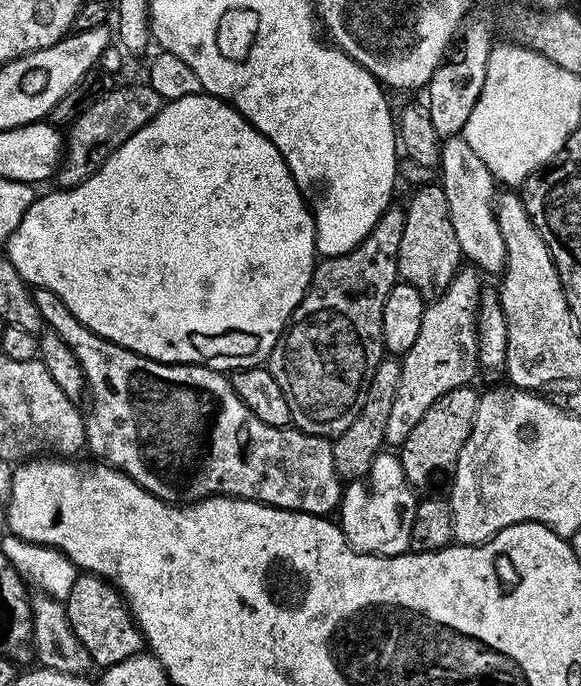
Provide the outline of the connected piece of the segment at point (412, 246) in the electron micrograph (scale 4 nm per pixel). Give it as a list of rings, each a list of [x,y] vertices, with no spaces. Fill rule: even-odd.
[[[436,182],[424,184],[409,198],[404,208],[404,229],[402,242],[398,242],[396,275],[403,283],[414,286],[425,302],[431,302],[442,295],[446,286],[450,286],[461,267],[462,253],[454,234],[454,222],[450,222],[450,206],[443,187]]]

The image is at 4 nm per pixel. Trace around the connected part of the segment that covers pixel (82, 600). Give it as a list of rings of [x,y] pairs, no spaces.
[[[91,574],[77,575],[68,595],[66,607],[70,626],[74,634],[78,634],[86,650],[90,650],[95,665],[105,668],[131,656],[141,655],[146,641],[140,635],[140,627],[133,620],[119,590],[102,577]]]

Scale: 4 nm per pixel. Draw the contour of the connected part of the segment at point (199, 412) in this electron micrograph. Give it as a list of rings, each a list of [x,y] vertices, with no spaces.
[[[37,288],[33,291],[32,297],[38,306],[38,314],[42,314],[45,325],[51,331],[56,332],[58,338],[62,338],[62,342],[66,342],[66,346],[70,346],[70,350],[76,355],[84,371],[86,396],[87,399],[92,399],[92,405],[86,408],[84,429],[86,430],[86,448],[87,451],[90,450],[96,455],[93,457],[99,458],[111,468],[117,468],[120,472],[126,473],[134,482],[138,482],[138,486],[142,486],[160,500],[167,500],[168,503],[177,506],[191,506],[198,500],[206,499],[207,496],[236,496],[240,500],[257,500],[259,504],[268,504],[272,508],[289,508],[291,512],[305,512],[315,516],[331,517],[339,509],[342,481],[338,470],[334,470],[331,439],[310,436],[295,426],[275,428],[262,422],[262,418],[258,418],[252,413],[246,406],[246,402],[242,402],[242,398],[238,398],[238,394],[234,394],[232,381],[223,371],[210,368],[207,364],[167,364],[151,360],[94,334],[86,326],[82,326],[74,314],[70,314],[70,310],[62,302],[62,298],[58,298],[58,294],[54,294],[54,290]]]

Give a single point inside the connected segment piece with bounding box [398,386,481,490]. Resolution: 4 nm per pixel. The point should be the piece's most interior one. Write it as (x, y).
(434, 445)

